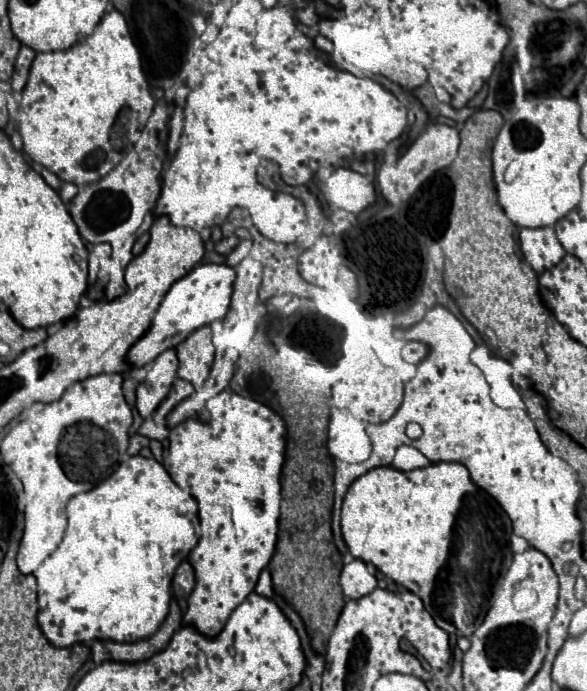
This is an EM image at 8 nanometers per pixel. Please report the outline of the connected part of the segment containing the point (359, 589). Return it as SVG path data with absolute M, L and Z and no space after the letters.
M352 560L340 572L340 588L346 598L358 600L376 588L376 578L368 572L362 560Z

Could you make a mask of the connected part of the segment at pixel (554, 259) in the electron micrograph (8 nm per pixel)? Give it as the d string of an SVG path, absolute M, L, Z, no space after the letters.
M522 228L520 230L520 248L522 248L524 258L536 272L550 270L566 254L564 246L556 238L554 228L534 228L534 230Z

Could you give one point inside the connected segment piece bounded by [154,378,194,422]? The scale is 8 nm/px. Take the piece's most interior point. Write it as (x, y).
(181, 389)

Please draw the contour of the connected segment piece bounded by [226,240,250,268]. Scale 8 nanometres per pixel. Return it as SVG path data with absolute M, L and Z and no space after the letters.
M240 242L234 250L232 250L232 256L226 256L226 264L230 266L230 268L236 268L244 258L248 258L248 254L250 254L250 242Z

